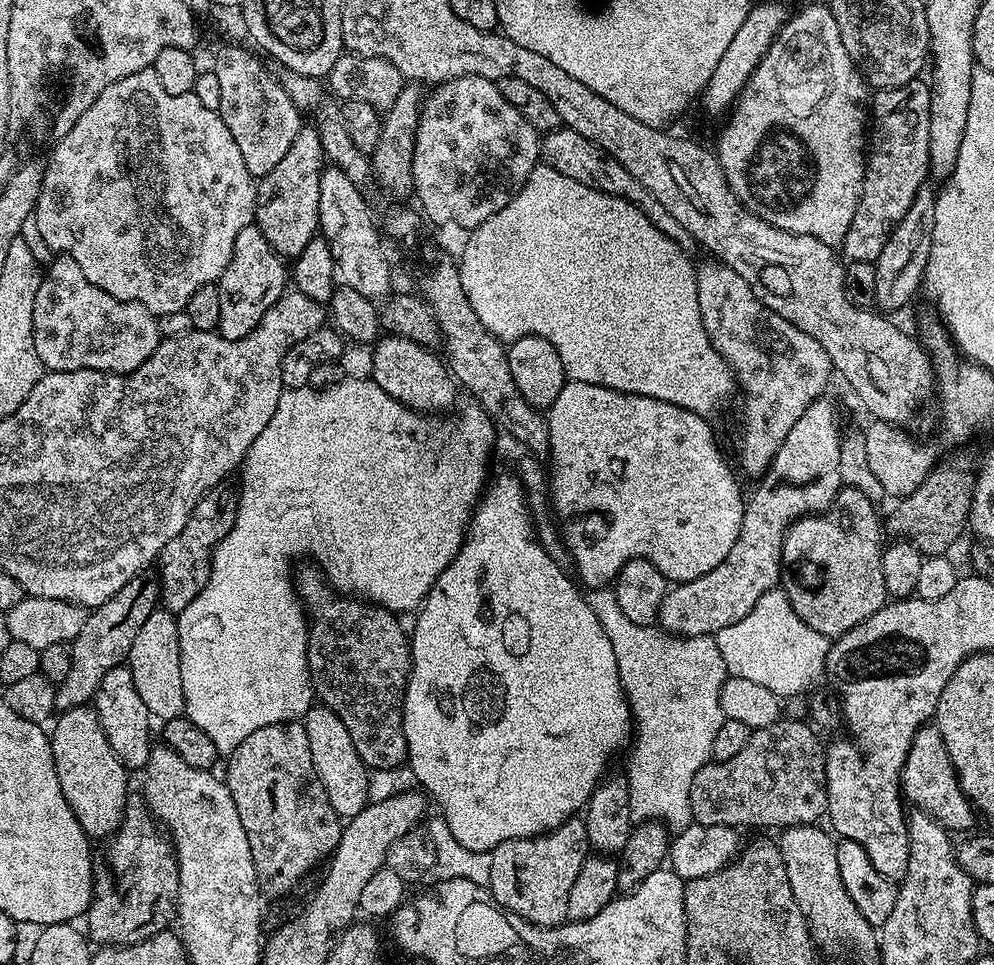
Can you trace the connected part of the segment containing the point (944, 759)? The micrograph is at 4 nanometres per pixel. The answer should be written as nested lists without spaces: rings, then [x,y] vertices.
[[[925,726],[918,730],[918,734],[914,734],[910,754],[906,754],[900,775],[900,786],[903,799],[909,805],[930,814],[930,818],[937,820],[949,833],[967,833],[967,828],[977,823],[977,813],[968,801],[967,794],[960,788],[956,767],[950,762],[950,754],[946,750],[946,742],[942,742],[942,734],[935,726]]]

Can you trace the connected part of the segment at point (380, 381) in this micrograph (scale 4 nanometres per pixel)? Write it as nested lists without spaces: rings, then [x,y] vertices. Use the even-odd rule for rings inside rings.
[[[384,334],[371,345],[372,372],[370,378],[390,398],[407,408],[415,408],[425,414],[440,414],[443,408],[448,408],[456,400],[457,381],[446,367],[445,361],[435,356],[431,347],[414,342],[405,336]]]

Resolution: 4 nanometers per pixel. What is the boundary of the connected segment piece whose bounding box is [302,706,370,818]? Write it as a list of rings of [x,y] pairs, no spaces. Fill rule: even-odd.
[[[313,706],[302,718],[306,738],[310,742],[310,758],[314,762],[314,770],[326,790],[326,798],[330,798],[330,806],[334,806],[341,818],[350,818],[358,814],[370,802],[368,796],[368,776],[370,769],[358,758],[358,750],[354,750],[354,742],[350,742],[350,734],[346,726],[342,726],[342,718],[323,706]]]

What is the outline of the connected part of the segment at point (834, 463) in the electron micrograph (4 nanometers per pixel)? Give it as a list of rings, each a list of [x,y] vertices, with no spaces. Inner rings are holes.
[[[823,396],[818,398],[808,408],[805,412],[802,413],[800,419],[796,421],[794,427],[791,428],[790,433],[784,438],[782,446],[778,448],[771,464],[767,468],[766,472],[761,475],[759,479],[760,483],[756,490],[753,492],[752,496],[749,495],[747,502],[745,503],[742,526],[739,528],[738,539],[734,542],[733,549],[730,550],[730,554],[714,568],[710,570],[709,573],[702,575],[700,578],[688,580],[682,584],[673,585],[667,592],[666,598],[663,599],[663,602],[660,606],[660,618],[659,625],[662,630],[672,634],[672,635],[681,635],[681,636],[690,636],[690,635],[715,635],[720,632],[722,629],[725,629],[726,626],[736,625],[746,617],[756,608],[757,602],[762,598],[762,594],[766,592],[773,591],[779,585],[780,579],[780,570],[781,570],[781,552],[782,552],[782,542],[784,541],[785,534],[788,532],[789,526],[802,516],[806,515],[816,515],[819,512],[824,512],[828,509],[833,502],[836,500],[837,494],[840,492],[843,484],[840,478],[840,454],[841,454],[841,444],[842,444],[842,429],[838,424],[838,414],[833,402],[828,399],[828,396]]]

